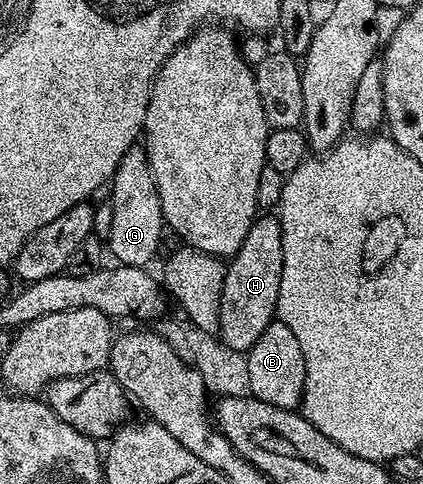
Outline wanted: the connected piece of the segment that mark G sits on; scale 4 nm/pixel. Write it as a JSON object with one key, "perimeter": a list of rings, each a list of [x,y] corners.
{"perimeter":[[[143,144],[131,145],[122,155],[110,182],[112,189],[112,218],[108,221],[106,249],[121,265],[147,266],[148,260],[160,249],[160,236],[166,233],[162,203],[150,167],[148,150]]]}

